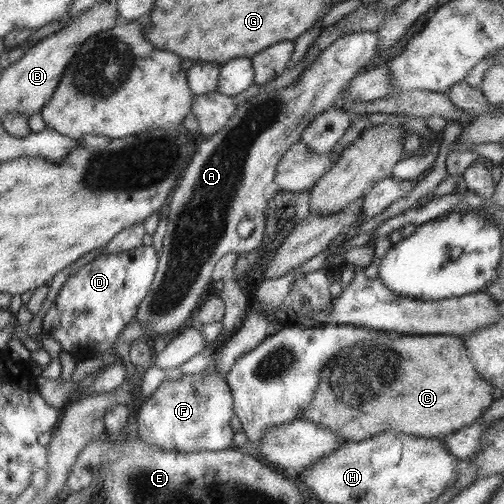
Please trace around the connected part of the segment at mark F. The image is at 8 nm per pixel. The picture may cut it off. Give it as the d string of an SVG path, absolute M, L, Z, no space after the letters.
M208 367L194 375L182 375L179 379L165 378L157 390L143 402L136 413L138 438L144 444L162 447L166 452L218 452L234 448L234 430L230 418L235 416L233 411L233 396L225 378L222 378L213 368Z

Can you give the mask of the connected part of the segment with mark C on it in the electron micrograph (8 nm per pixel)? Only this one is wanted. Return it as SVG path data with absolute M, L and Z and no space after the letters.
M381 333L376 340L345 347L326 363L320 373L318 390L309 404L301 410L299 418L309 420L322 429L332 430L348 442L364 441L380 432L404 432L406 435L434 439L454 434L476 423L494 402L493 392L493 386L476 372L473 358L461 337L445 334Z

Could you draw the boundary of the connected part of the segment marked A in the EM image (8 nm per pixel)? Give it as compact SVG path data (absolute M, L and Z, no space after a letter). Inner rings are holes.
M370 32L348 33L334 40L305 68L299 78L286 88L278 90L266 90L254 94L251 99L239 104L235 114L230 120L208 140L198 144L196 152L191 154L188 166L178 179L178 186L172 194L169 194L168 228L163 239L162 249L158 251L157 271L150 287L149 294L140 303L136 316L129 322L132 326L135 322L150 324L145 337L152 339L176 330L183 324L193 321L196 310L206 297L208 282L212 280L215 264L228 253L250 252L258 248L264 238L266 225L266 212L269 196L267 189L273 185L275 169L281 156L296 142L302 140L304 129L321 112L333 107L343 97L349 83L358 73L365 70L376 61L378 37ZM240 222L252 222L252 232L242 238L238 232Z

